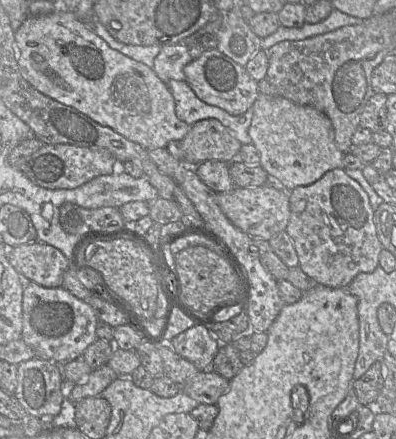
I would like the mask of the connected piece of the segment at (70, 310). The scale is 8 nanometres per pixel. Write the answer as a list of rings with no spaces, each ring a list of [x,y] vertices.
[[[25,282],[21,339],[32,349],[35,357],[59,366],[82,358],[87,347],[97,340],[97,321],[92,308],[65,288],[49,289],[33,282]]]

